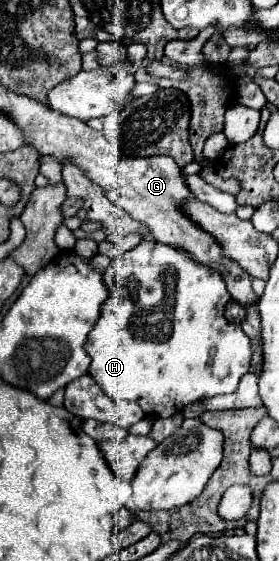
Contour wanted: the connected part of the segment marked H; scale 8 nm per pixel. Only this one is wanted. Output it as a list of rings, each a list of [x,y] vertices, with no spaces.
[[[141,240],[139,246],[111,260],[103,272],[109,298],[101,308],[101,318],[87,336],[85,350],[91,356],[89,374],[111,400],[133,400],[151,418],[169,418],[173,410],[183,412],[185,406],[207,400],[217,394],[231,394],[239,380],[251,368],[251,338],[239,324],[229,324],[225,304],[231,300],[223,276],[217,270],[199,266],[195,258],[187,258],[183,250]]]

